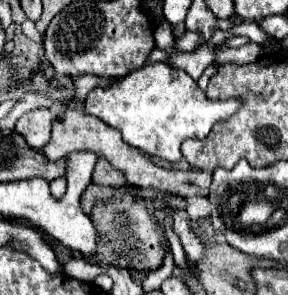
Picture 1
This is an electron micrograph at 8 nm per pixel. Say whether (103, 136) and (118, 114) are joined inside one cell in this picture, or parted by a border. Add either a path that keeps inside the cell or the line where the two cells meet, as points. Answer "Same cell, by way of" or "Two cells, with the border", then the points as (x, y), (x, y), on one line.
Two cells, with the border (85, 111), (85, 113), (94, 115), (97, 119), (104, 121), (109, 127), (120, 131), (126, 144), (137, 148), (147, 157), (152, 158)

